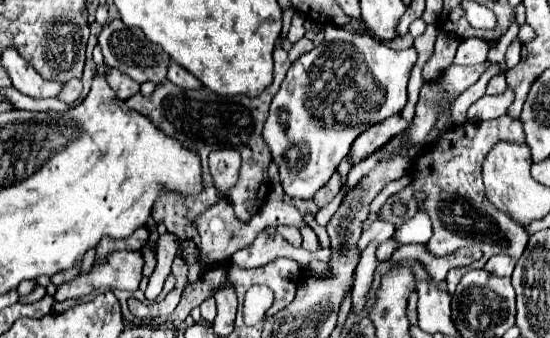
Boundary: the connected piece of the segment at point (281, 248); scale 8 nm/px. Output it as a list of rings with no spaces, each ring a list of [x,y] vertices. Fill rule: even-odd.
[[[261,231],[255,237],[255,241],[249,247],[239,249],[231,257],[231,261],[241,269],[251,269],[251,267],[263,267],[277,257],[289,257],[289,259],[295,259],[297,263],[303,263],[303,265],[307,265],[313,259],[313,255],[309,251],[305,251],[303,247],[299,247],[299,249],[293,247],[279,233],[269,235],[267,231]]]

